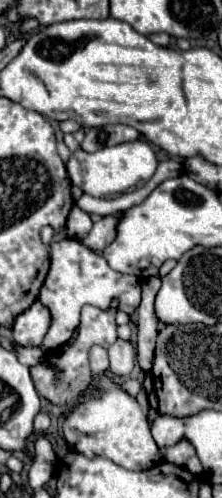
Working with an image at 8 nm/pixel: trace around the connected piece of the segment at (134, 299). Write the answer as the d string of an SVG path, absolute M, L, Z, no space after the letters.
M63 239L63 241L51 243L51 267L39 289L37 299L51 311L51 327L41 347L53 351L71 339L73 331L79 325L79 311L83 305L109 309L111 301L117 299L119 301L117 309L125 313L133 313L141 301L141 283L139 283L139 277L135 275L113 271L99 251L87 249L77 239Z

